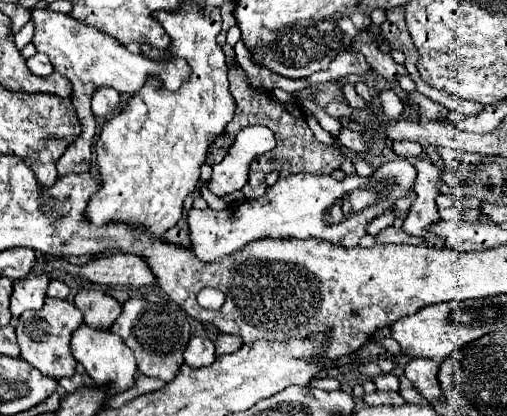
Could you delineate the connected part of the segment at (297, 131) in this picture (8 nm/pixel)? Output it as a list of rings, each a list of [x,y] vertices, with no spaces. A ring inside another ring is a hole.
[[[230,66],[230,90],[232,90],[232,96],[236,100],[236,116],[228,124],[226,134],[222,134],[222,138],[218,138],[218,142],[214,142],[212,156],[206,162],[208,164],[220,162],[224,158],[224,154],[228,152],[228,146],[232,144],[232,140],[236,138],[236,134],[244,126],[254,126],[254,124],[268,126],[276,136],[276,148],[270,150],[268,154],[262,154],[258,160],[254,160],[250,164],[250,176],[248,176],[248,182],[244,186],[246,198],[260,198],[264,194],[264,188],[266,188],[264,178],[270,172],[278,172],[282,178],[286,178],[286,176],[292,176],[292,174],[298,174],[298,172],[332,174],[332,170],[340,168],[342,156],[338,154],[338,150],[334,150],[332,146],[322,144],[314,138],[314,134],[312,134],[312,130],[310,130],[310,126],[308,126],[308,122],[306,122],[306,118],[304,118],[304,114],[298,106],[282,104],[274,94],[260,94],[260,92],[250,90],[244,70],[236,72],[236,70],[232,70],[232,66]]]

